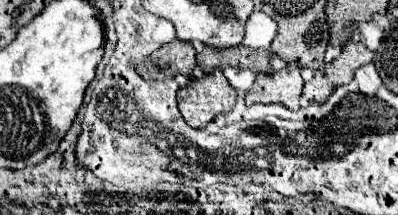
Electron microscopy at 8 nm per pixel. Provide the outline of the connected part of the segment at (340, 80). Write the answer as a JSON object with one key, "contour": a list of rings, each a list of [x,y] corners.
{"contour":[[[346,42],[340,56],[330,62],[324,70],[328,82],[332,88],[338,88],[342,84],[348,84],[352,78],[354,78],[354,70],[364,66],[364,64],[370,64],[374,60],[374,54],[360,42]]]}

